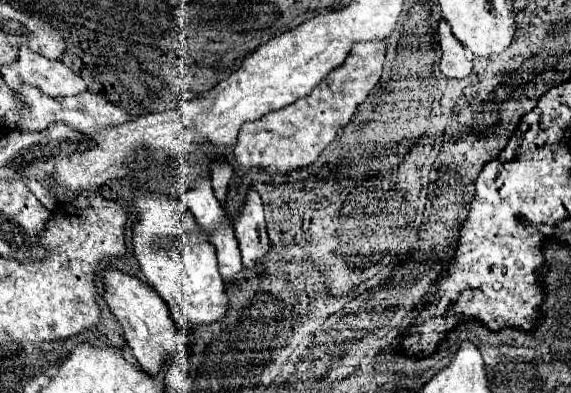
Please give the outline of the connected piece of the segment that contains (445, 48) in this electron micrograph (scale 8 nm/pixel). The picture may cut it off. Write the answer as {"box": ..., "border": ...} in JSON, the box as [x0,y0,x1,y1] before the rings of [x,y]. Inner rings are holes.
{"box":[438,22,472,80],"border":[[[440,22],[438,36],[440,36],[440,48],[442,48],[442,60],[440,60],[442,74],[446,78],[456,78],[456,80],[470,76],[472,74],[472,56],[454,38],[448,22]]]}

